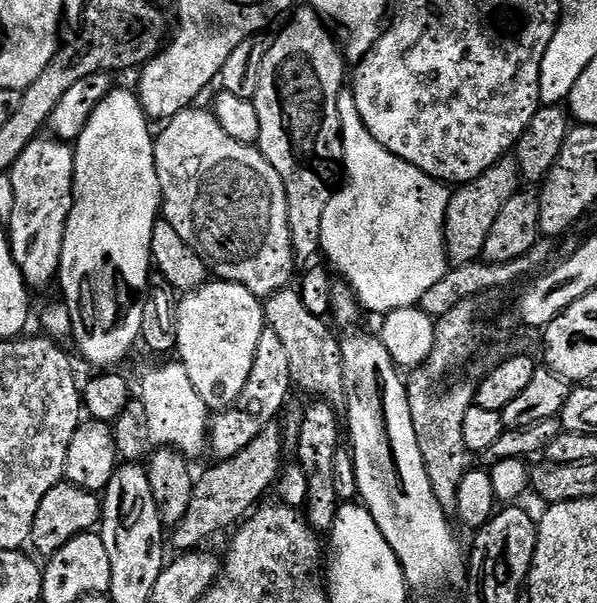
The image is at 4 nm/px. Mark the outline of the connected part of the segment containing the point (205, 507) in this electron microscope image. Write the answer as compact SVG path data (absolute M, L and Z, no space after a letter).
M273 426L267 428L262 434L258 434L258 438L254 438L254 442L250 442L250 446L246 446L246 450L234 454L234 458L213 463L213 468L206 469L201 476L199 473L195 477L196 485L194 486L194 494L190 498L190 507L186 510L186 518L182 518L182 522L171 529L171 547L173 544L174 547L180 548L176 550L187 554L199 549L203 545L200 544L203 540L208 540L211 536L226 531L227 528L229 530L235 529L265 499L263 496L267 494L268 487L271 489L277 483L282 472L282 465L285 463L284 447L286 447L286 441L281 429Z

